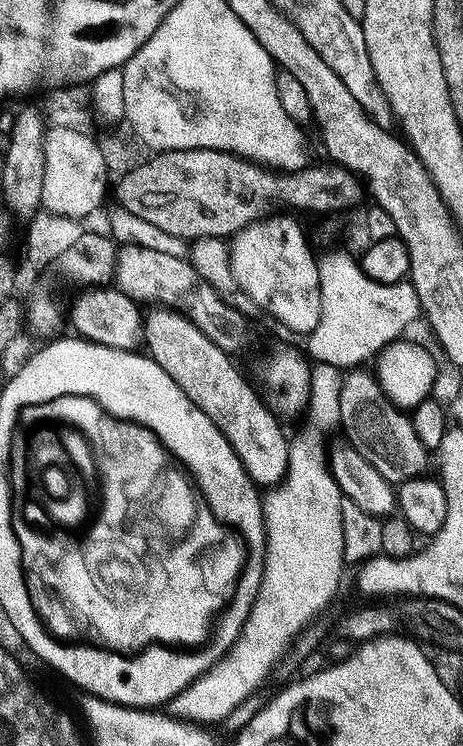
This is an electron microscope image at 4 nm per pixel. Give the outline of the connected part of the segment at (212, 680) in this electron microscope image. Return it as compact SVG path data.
M300 436L291 441L288 475L263 497L264 525L266 526L266 562L262 586L258 598L250 610L250 618L232 649L200 680L195 680L182 694L166 705L167 715L177 720L187 720L201 726L223 725L279 669L285 656L289 655L296 639L317 623L316 619L332 604L340 592L340 579L344 576L346 563L343 550L343 506L346 501L339 484L330 471L330 452L324 449L320 436Z

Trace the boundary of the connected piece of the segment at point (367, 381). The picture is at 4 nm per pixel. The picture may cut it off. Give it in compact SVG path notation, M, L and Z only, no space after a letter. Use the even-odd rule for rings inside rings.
M352 370L344 377L340 395L340 425L348 435L347 443L393 486L423 477L428 471L430 450L422 446L418 430L414 430L412 417L396 408L383 392L380 381L368 370Z

